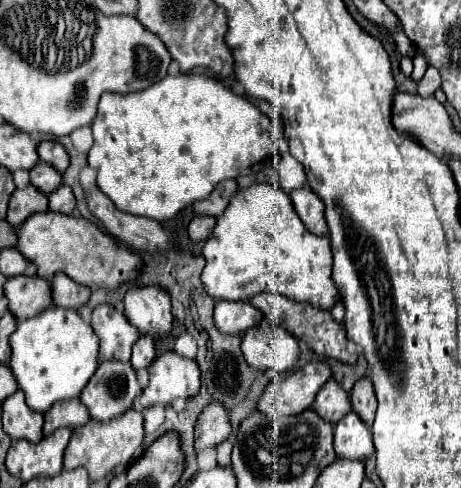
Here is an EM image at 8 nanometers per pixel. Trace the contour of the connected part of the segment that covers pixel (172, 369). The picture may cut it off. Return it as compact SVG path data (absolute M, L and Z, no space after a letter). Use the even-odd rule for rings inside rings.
M176 352L158 356L148 366L148 386L142 390L140 404L172 404L176 398L192 398L200 390L200 368L196 360L184 358Z

